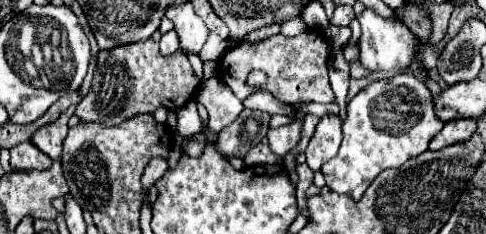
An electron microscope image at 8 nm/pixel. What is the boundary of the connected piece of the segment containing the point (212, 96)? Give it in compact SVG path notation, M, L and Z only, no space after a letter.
M209 79L205 89L199 93L199 103L203 103L209 111L209 127L219 133L223 127L233 123L237 115L243 111L241 101L233 95L233 91L221 79Z

